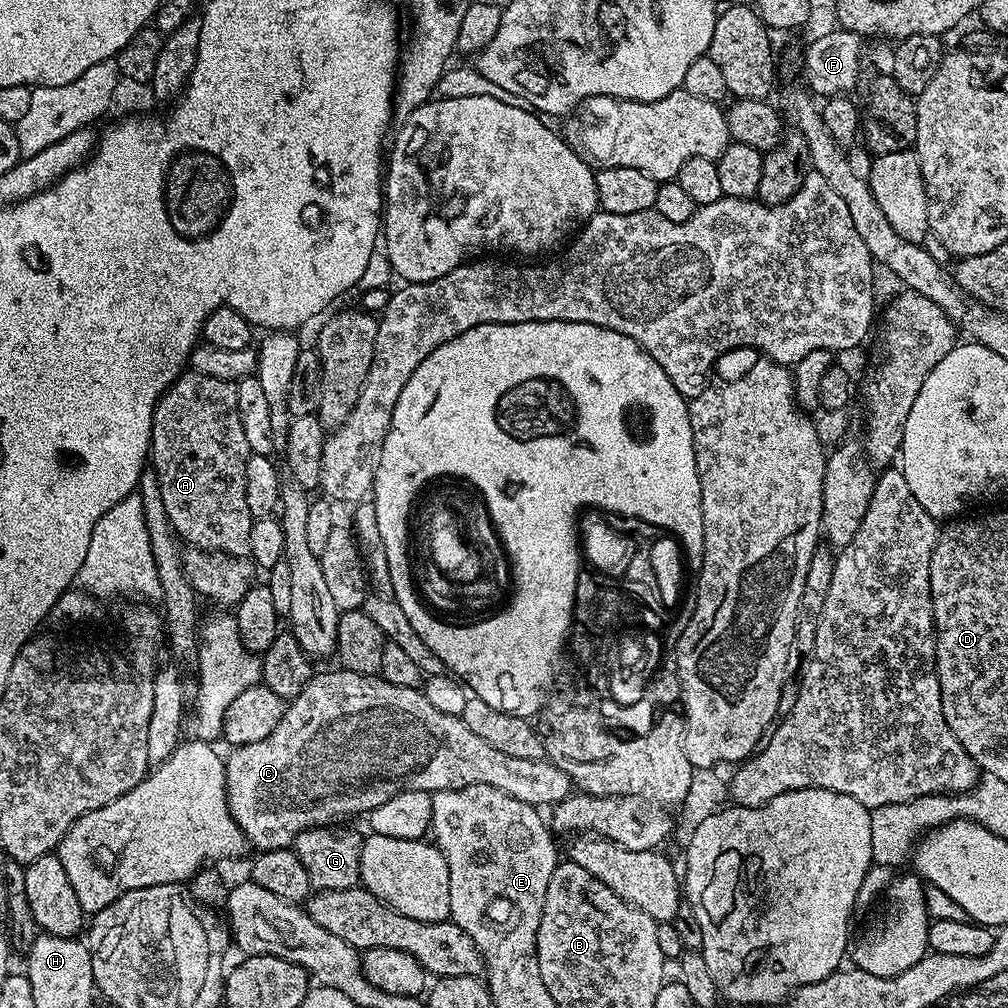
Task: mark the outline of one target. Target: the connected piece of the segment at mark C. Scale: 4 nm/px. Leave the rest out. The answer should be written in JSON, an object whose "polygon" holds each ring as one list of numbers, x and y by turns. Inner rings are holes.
{"polygon":[[343,670,335,671,317,671,312,675,308,685,293,700,287,701,282,714,282,722,278,722,278,726,274,726,274,730,270,730,270,734,266,738,262,738,262,742,238,744,231,749,232,753,227,753,224,761,224,774,226,776,226,798,230,806,230,814,234,818,234,822,238,822,245,841,251,847,253,844,256,850,269,852,275,848,287,848,295,841,296,835,299,832,305,832,307,828,331,825,333,823,331,820,336,820,339,816,356,816,359,812,363,812,363,814,372,813,376,807,381,806,390,798,394,798,394,794,406,790,422,790,435,794,452,789,460,790,469,784,485,784,518,798,518,802,526,802,533,806,541,806,540,804,551,806,562,802,567,796,573,794,572,779,562,770,558,770,558,766,554,766,551,760,547,758,542,760,510,758,510,754,502,754,502,750,494,750,494,746,490,746,490,742,478,738,478,734,474,734,474,730,470,730,470,726,466,726,463,718,443,713,437,707,432,706,419,687,394,686,394,682,386,682,383,676,379,674,363,676]]}

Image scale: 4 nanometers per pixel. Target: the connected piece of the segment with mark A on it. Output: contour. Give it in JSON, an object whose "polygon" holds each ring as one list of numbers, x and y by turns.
{"polygon":[[188,370,165,390,156,403,152,419,150,468,156,473,158,486,162,486,162,503,166,505,166,514,170,514,172,531,185,545,201,552,248,556,254,519,246,506,244,486,249,455,246,433,238,419,238,394,233,381,210,378,201,372]]}

